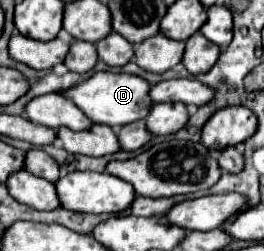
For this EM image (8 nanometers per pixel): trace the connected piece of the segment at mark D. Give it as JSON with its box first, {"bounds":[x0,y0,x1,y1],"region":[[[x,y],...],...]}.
{"bounds":[69,71,153,129],"region":[[[101,71],[101,73],[95,73],[91,79],[87,79],[85,83],[81,83],[81,87],[73,87],[73,91],[69,91],[69,99],[93,123],[103,123],[103,125],[117,129],[127,123],[145,119],[149,115],[149,111],[153,107],[153,101],[149,97],[149,89],[151,89],[151,85],[137,75]]]}

